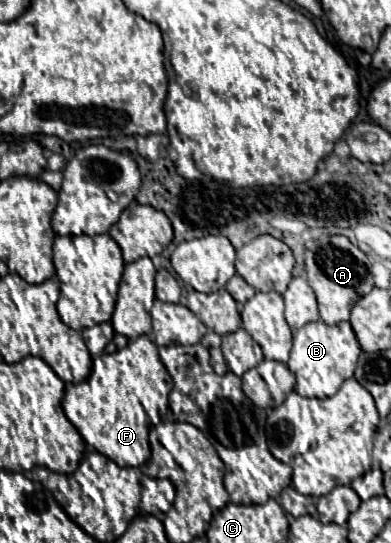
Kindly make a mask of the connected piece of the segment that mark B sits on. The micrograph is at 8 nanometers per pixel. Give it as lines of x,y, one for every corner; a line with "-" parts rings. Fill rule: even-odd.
309,322
293,332
293,348
289,356
289,370
297,376
295,392
305,398
327,398
333,396
345,380
353,376
361,346
349,322
339,322
337,326
325,326
325,322

